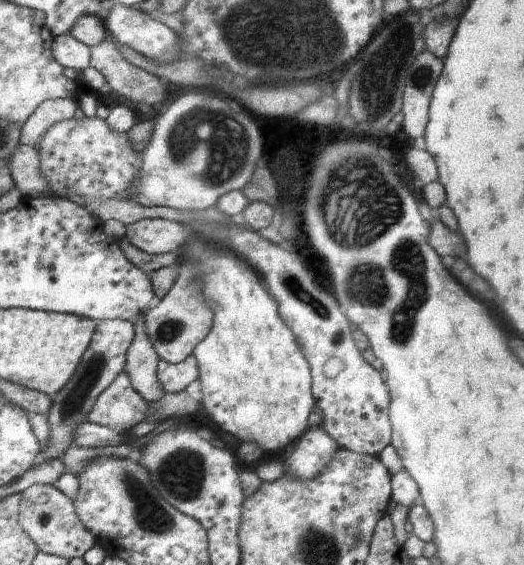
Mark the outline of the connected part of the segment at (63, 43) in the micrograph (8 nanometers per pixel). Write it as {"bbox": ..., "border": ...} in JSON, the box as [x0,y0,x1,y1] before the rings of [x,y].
{"bbox":[54,34,91,71],"border":[[[70,34],[54,37],[54,56],[65,68],[82,71],[89,66],[91,58],[90,46],[75,40]]]}

